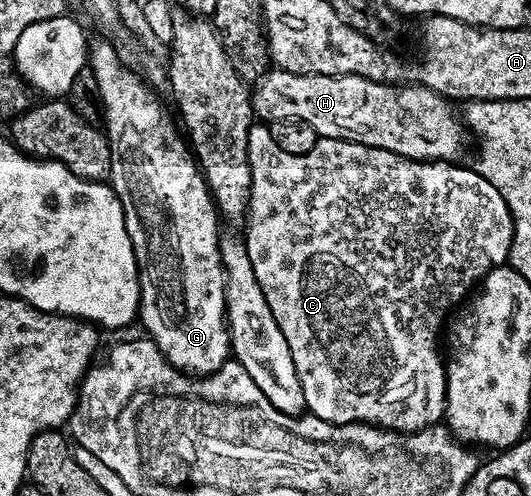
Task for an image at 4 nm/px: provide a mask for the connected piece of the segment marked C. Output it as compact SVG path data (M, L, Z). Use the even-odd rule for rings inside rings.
M254 123L249 128L247 155L251 187L249 208L243 222L245 250L251 259L255 279L263 291L263 299L267 299L271 315L275 315L275 323L279 323L279 331L283 331L287 347L291 347L291 359L303 387L305 409L313 412L319 420L330 421L333 425L370 421L382 430L392 429L394 433L414 433L438 424L445 416L446 362L442 350L441 353L437 350L437 336L440 333L442 336L447 318L470 296L471 290L487 276L490 269L508 262L509 248L513 242L513 216L509 214L503 195L499 195L499 191L491 187L491 183L487 183L476 168L464 169L461 163L447 161L412 161L391 151L330 137L318 137L311 151L291 155L280 149L275 139L271 139L271 131L265 123Z

